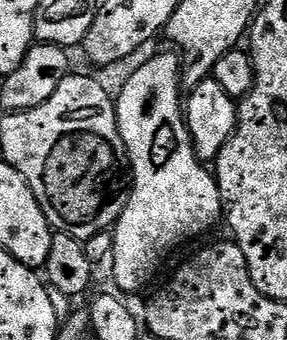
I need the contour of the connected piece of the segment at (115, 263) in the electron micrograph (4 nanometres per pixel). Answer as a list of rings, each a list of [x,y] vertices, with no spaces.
[[[166,50],[160,51],[151,62],[145,63],[145,66],[137,70],[137,72],[129,78],[128,82],[125,83],[123,91],[118,94],[115,100],[115,117],[119,123],[119,133],[123,139],[123,145],[127,147],[127,163],[129,165],[129,180],[131,183],[127,204],[113,225],[111,251],[109,253],[109,264],[112,264],[111,276],[115,279],[116,286],[120,288],[120,290],[118,289],[120,293],[141,291],[142,288],[158,274],[159,267],[163,264],[163,259],[165,259],[178,244],[183,244],[186,240],[191,240],[194,236],[199,236],[202,232],[209,231],[218,220],[220,223],[221,217],[223,216],[223,203],[219,197],[219,184],[215,181],[212,169],[205,166],[204,161],[200,160],[199,156],[195,153],[195,144],[191,140],[191,131],[187,128],[185,108],[181,103],[181,96],[179,100],[179,88],[181,89],[181,60],[174,51],[171,52],[166,52]]]

